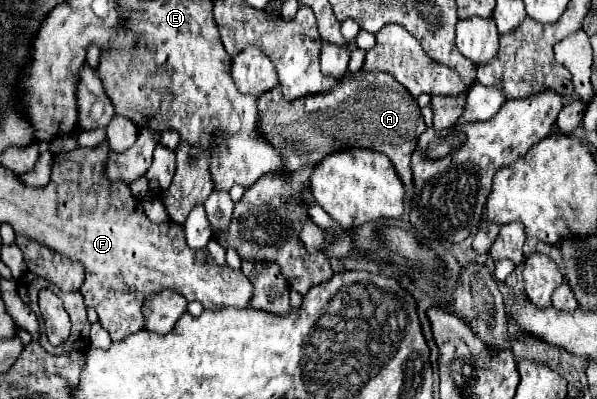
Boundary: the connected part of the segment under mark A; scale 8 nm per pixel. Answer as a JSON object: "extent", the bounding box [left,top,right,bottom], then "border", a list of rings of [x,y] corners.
{"extent":[258,72,426,198],"border":[[[382,72],[344,74],[338,86],[326,94],[310,94],[310,98],[298,98],[298,102],[286,102],[280,88],[272,88],[258,98],[258,132],[270,142],[278,152],[282,152],[282,162],[286,170],[300,170],[308,164],[322,162],[328,154],[368,148],[386,154],[398,176],[406,186],[406,198],[414,196],[414,182],[410,170],[410,156],[416,148],[420,132],[426,130],[420,106],[416,98]]]}

